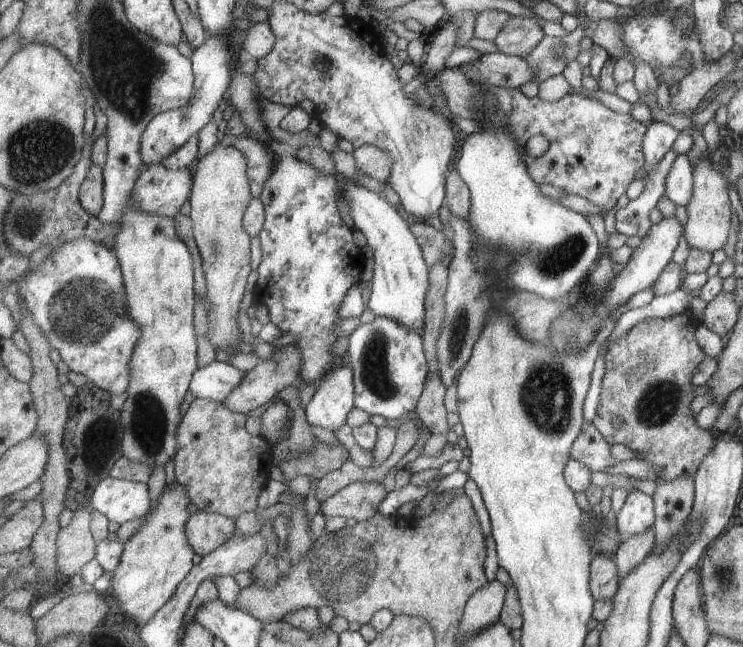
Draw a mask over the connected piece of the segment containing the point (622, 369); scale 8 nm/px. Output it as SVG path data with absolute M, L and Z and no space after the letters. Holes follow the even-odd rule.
M690 312L673 316L673 318L649 318L641 321L631 332L613 342L605 353L606 372L603 378L601 404L597 408L597 416L593 424L605 436L612 446L623 444L643 456L643 460L653 464L659 470L661 481L673 481L683 476L695 476L705 456L709 456L717 444L713 432L706 431L697 424L697 418L689 404L694 400L694 377L697 366L705 360L706 354L697 342L699 323ZM613 418L623 419L620 426L613 424Z

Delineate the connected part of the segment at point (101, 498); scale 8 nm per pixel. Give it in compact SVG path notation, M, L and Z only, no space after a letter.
M100 479L93 487L91 508L119 525L145 517L152 509L148 483L127 479Z

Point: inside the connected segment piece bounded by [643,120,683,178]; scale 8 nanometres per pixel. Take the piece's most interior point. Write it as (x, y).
(660, 137)

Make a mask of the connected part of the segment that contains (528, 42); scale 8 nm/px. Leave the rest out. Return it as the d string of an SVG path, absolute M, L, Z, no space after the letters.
M511 16L501 28L494 44L497 52L515 55L524 59L537 48L545 32L537 20L529 17Z

